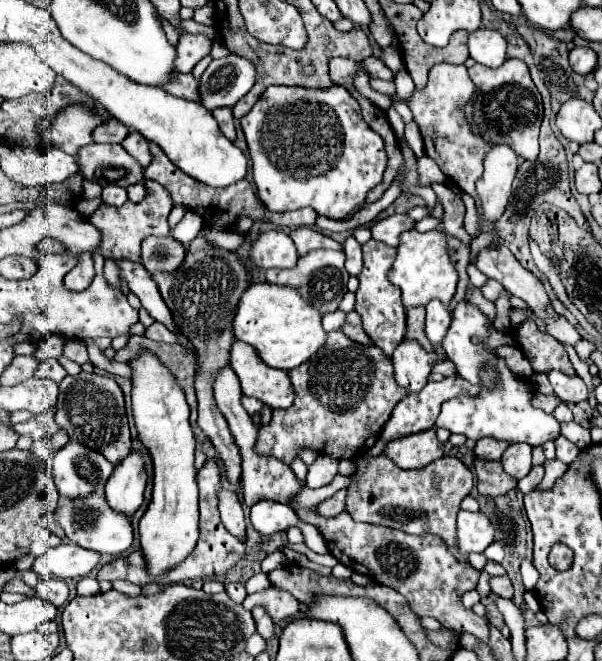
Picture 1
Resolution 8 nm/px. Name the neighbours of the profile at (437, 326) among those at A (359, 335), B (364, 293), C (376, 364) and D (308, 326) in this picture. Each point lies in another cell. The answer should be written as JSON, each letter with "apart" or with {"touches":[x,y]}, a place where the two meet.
{"A":"apart","B":"apart","C":"apart","D":"apart"}

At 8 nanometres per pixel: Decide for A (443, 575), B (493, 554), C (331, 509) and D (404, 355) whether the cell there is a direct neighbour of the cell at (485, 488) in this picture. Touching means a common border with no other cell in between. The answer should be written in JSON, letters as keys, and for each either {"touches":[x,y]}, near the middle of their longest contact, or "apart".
{"A":"apart","B":"apart","C":"apart","D":"apart"}

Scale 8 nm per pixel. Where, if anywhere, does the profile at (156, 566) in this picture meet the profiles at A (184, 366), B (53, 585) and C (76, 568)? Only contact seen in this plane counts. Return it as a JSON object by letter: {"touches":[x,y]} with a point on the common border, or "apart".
{"A":{"touches":[164,365]},"B":"apart","C":"apart"}

